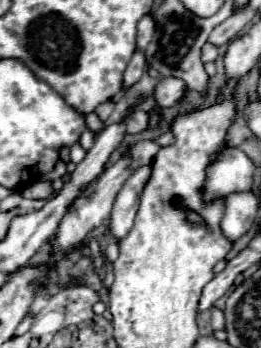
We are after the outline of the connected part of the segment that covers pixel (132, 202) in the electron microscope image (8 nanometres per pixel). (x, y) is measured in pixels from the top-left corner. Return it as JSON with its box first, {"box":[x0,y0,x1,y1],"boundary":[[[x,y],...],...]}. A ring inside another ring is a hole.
{"box":[109,166,151,242],"boundary":[[[143,166],[143,168],[135,170],[131,174],[131,178],[123,184],[121,192],[117,194],[117,198],[113,202],[111,218],[109,218],[109,230],[111,230],[111,236],[115,242],[121,242],[129,234],[135,214],[139,210],[141,192],[143,192],[149,176],[151,176],[151,166]]]}

